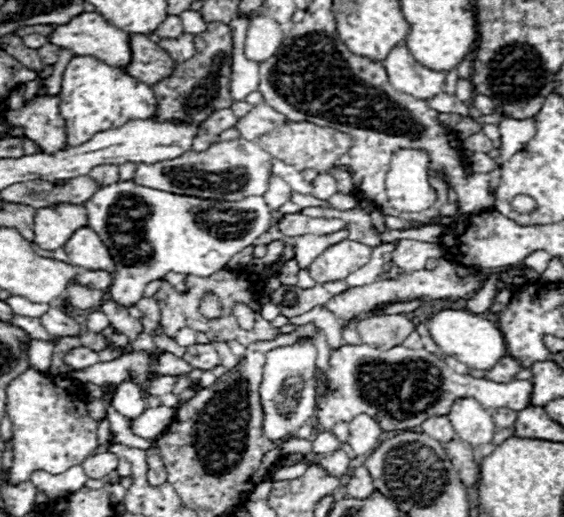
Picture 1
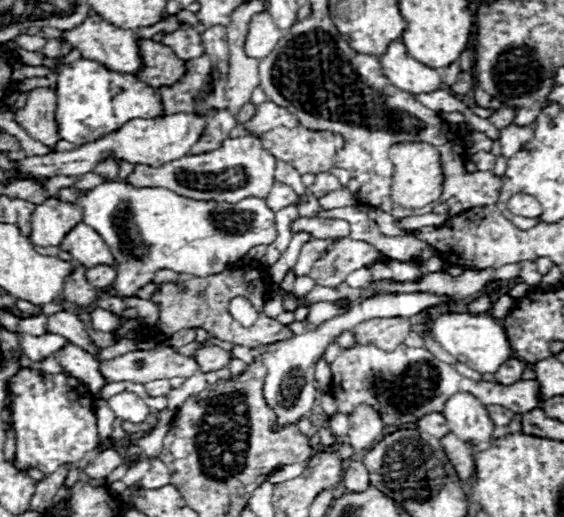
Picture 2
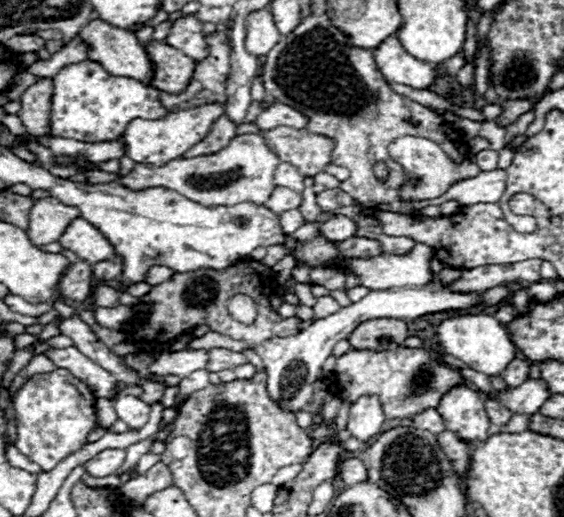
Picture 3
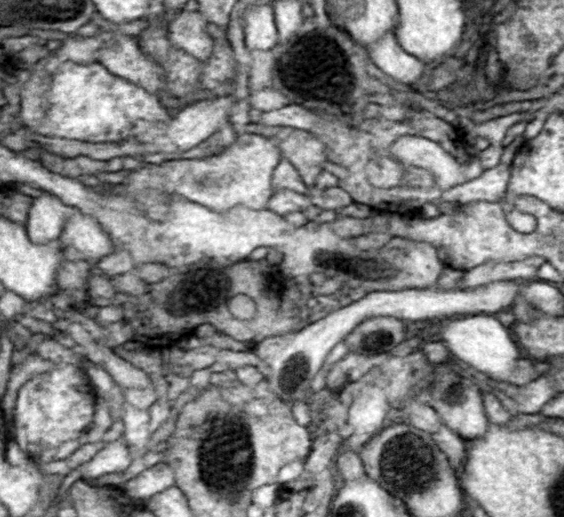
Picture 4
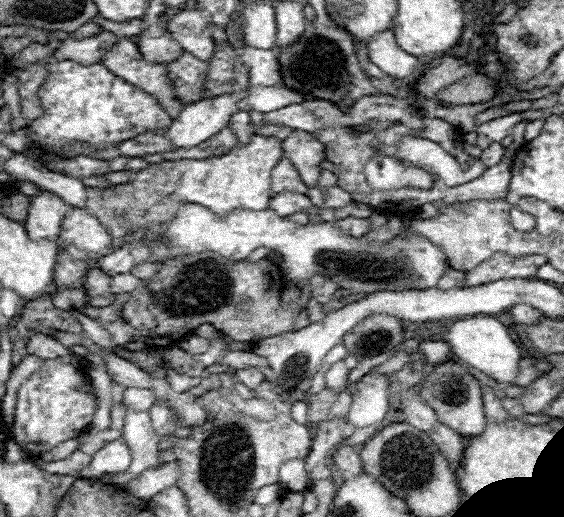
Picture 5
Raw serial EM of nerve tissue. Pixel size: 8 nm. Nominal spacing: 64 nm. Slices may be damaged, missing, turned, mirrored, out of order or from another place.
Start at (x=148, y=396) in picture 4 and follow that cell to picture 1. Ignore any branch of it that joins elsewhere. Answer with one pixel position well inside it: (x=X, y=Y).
(x=159, y=387)

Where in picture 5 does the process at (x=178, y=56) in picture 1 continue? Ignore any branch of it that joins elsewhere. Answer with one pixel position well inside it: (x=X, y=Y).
(x=193, y=26)

